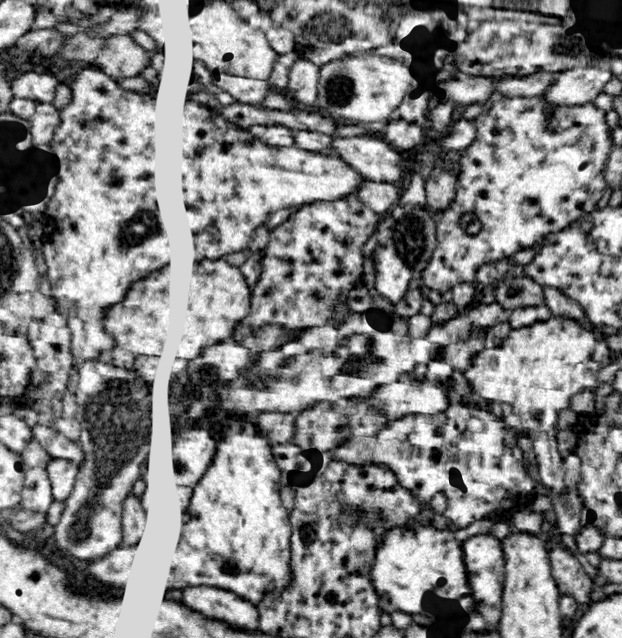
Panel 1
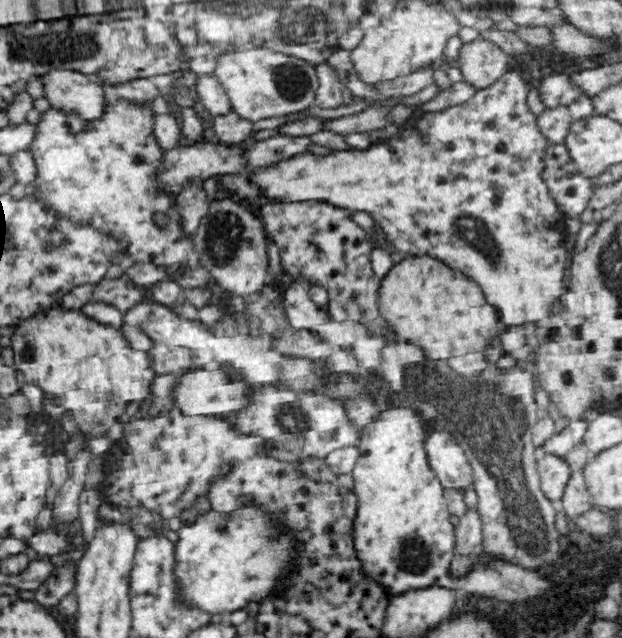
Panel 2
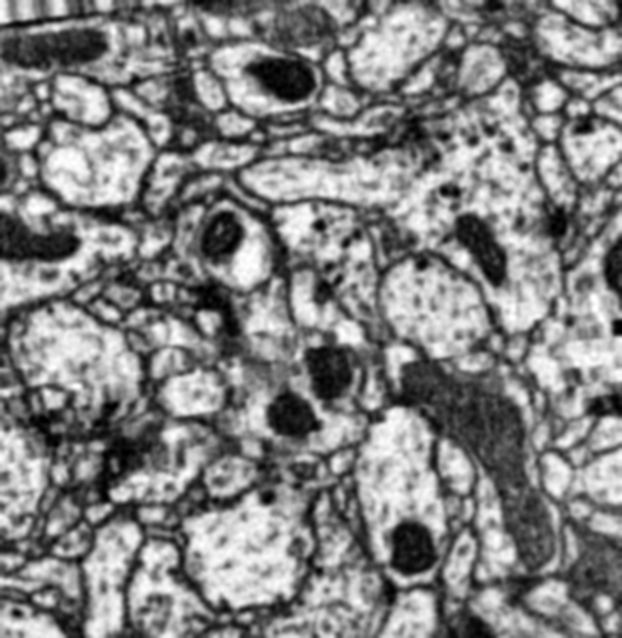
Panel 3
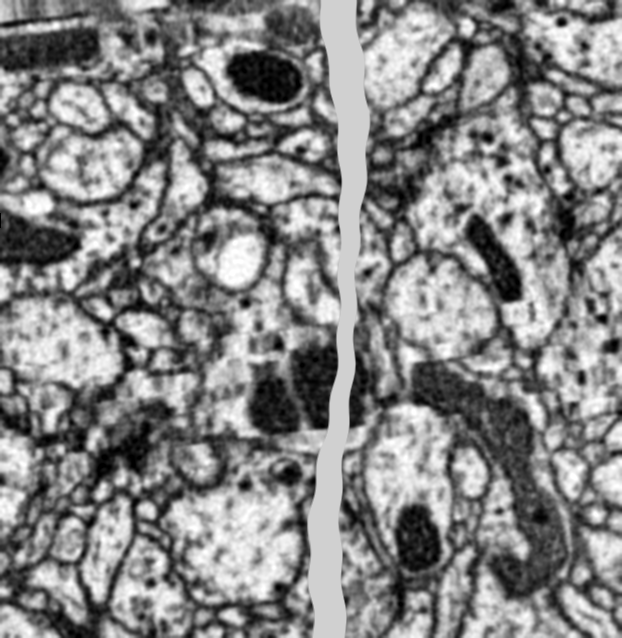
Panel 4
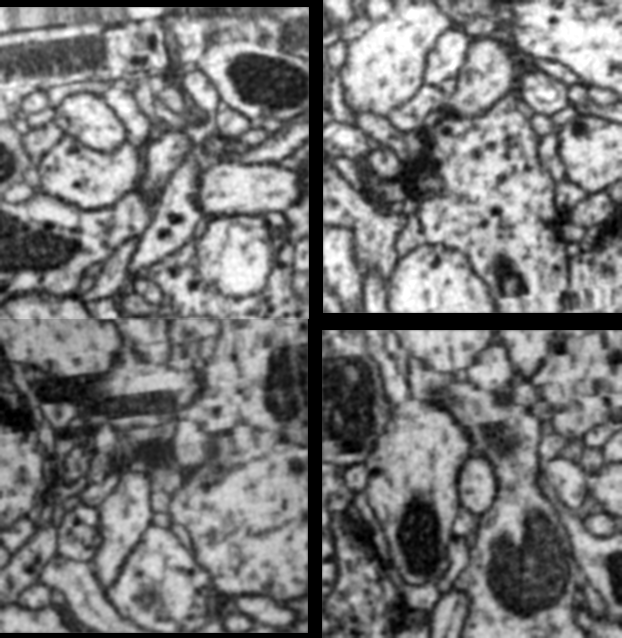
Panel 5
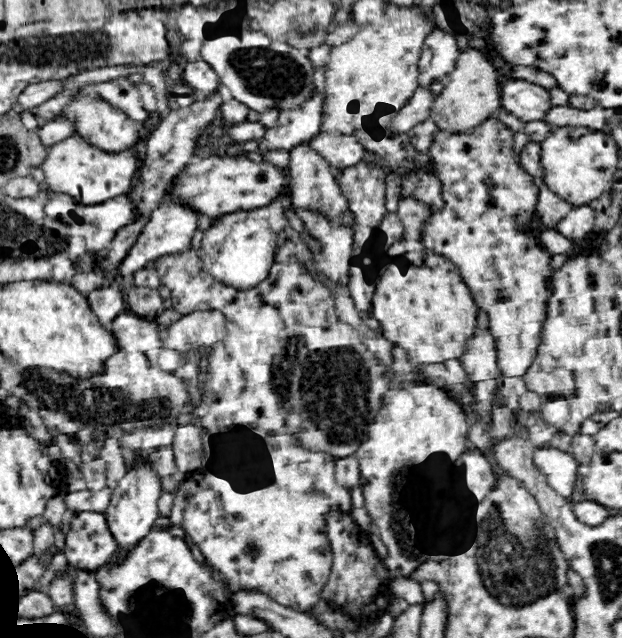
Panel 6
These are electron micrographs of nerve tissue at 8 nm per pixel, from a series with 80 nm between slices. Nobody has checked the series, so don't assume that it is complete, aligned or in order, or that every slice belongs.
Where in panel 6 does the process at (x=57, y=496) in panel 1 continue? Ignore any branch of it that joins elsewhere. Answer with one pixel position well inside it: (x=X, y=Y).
(x=559, y=469)

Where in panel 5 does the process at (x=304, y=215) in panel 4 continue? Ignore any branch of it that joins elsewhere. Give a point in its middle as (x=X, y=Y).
(x=332, y=201)

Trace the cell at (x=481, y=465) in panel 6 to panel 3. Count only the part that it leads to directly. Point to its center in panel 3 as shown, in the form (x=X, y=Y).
(x=459, y=475)

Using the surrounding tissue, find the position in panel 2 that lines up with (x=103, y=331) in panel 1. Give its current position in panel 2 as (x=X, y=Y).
(x=509, y=331)

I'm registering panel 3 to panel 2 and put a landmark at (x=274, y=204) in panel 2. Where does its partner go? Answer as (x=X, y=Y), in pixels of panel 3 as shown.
(x=274, y=204)

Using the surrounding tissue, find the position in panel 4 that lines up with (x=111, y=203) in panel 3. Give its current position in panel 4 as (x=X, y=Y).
(x=107, y=203)

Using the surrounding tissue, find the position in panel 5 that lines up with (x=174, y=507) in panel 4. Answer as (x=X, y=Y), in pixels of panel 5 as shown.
(x=189, y=502)

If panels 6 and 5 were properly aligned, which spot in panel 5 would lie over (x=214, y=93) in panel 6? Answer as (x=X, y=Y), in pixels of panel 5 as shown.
(x=211, y=100)

